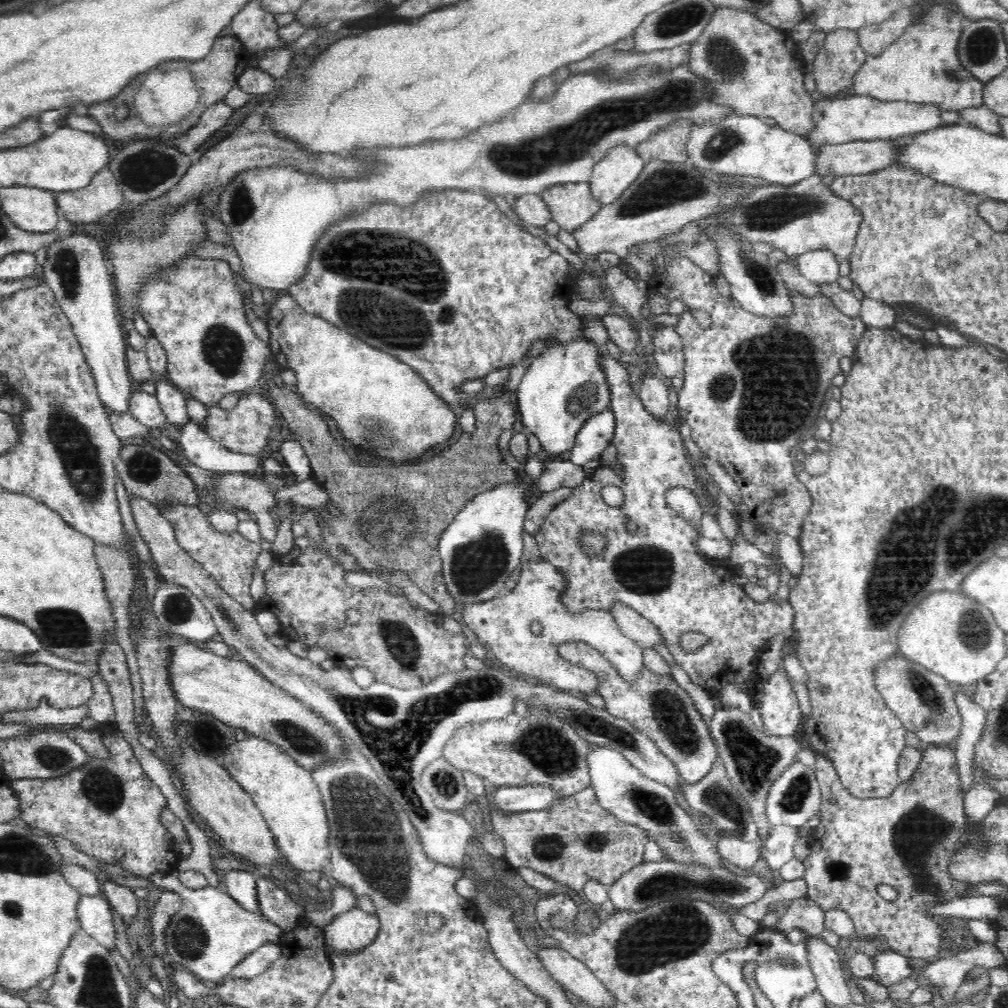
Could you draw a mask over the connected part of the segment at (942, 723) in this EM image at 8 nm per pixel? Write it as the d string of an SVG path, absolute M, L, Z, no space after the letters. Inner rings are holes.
M900 652L877 662L873 682L888 708L899 716L906 729L917 734L921 742L940 747L952 747L956 743L963 720L955 703L957 688L954 684L920 663L906 659Z

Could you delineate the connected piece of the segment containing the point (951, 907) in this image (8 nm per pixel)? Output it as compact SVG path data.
M995 896L962 897L932 905L928 913L946 918L977 919L992 924L1000 914L1002 902Z

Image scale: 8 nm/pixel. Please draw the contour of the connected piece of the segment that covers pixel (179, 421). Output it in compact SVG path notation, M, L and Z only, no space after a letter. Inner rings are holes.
M166 379L160 380L155 386L155 396L160 408L165 412L168 424L175 426L176 429L182 429L186 422L191 421L186 411L186 393Z

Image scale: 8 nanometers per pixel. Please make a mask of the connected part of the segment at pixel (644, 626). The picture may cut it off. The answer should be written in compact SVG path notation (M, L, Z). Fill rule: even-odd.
M618 601L608 611L620 632L637 642L643 649L655 648L660 641L664 644L661 634L653 624L626 603Z

